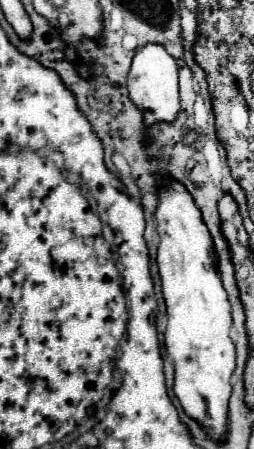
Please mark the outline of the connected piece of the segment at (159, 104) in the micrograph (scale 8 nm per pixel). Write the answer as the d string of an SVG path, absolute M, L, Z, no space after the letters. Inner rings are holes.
M146 44L136 50L132 68L128 72L128 94L130 100L144 116L144 126L150 128L158 122L174 122L180 112L178 98L178 66L176 60L158 44Z

